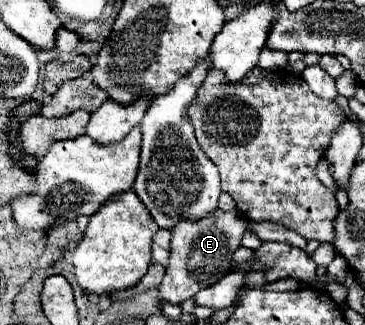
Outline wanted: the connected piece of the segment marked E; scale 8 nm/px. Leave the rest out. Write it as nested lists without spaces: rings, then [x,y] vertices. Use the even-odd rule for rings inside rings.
[[[236,208],[230,212],[216,210],[198,220],[180,220],[180,224],[172,228],[170,260],[166,266],[166,276],[160,284],[162,300],[182,304],[186,298],[194,296],[198,290],[206,288],[208,284],[214,284],[220,276],[224,276],[232,268],[232,254],[238,250],[246,226],[248,220],[240,216]]]

